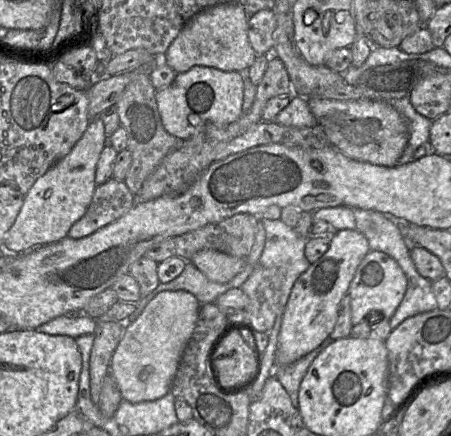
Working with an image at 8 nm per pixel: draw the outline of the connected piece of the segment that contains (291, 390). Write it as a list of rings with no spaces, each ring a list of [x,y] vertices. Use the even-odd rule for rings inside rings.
[[[330,340],[324,341],[319,347],[294,363],[286,366],[276,366],[274,368],[273,376],[281,383],[282,387],[289,395],[293,406],[297,409],[300,383],[311,363],[329,344],[329,341]]]

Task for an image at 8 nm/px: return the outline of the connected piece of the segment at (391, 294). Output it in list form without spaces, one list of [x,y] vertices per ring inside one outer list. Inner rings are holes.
[[[370,250],[357,267],[348,289],[353,326],[360,322],[368,322],[370,313],[376,313],[374,315],[379,316],[375,320],[370,320],[369,324],[389,321],[401,303],[406,289],[407,278],[399,264],[382,251]]]

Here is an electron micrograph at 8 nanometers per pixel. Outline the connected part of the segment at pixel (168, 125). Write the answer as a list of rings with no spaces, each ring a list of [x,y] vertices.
[[[194,66],[184,73],[177,73],[172,84],[166,88],[156,90],[155,96],[165,130],[180,140],[187,140],[208,125],[226,126],[237,121],[243,115],[244,78],[237,71]]]

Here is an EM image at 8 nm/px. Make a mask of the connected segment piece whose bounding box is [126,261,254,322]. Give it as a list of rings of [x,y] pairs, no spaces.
[[[187,261],[182,273],[167,283],[159,283],[158,286],[146,297],[141,297],[137,302],[135,311],[126,322],[137,319],[148,303],[163,291],[185,290],[192,293],[199,303],[213,303],[216,299],[232,288],[240,288],[253,271],[254,265],[247,263],[245,268],[227,283],[210,281],[191,261]]]

